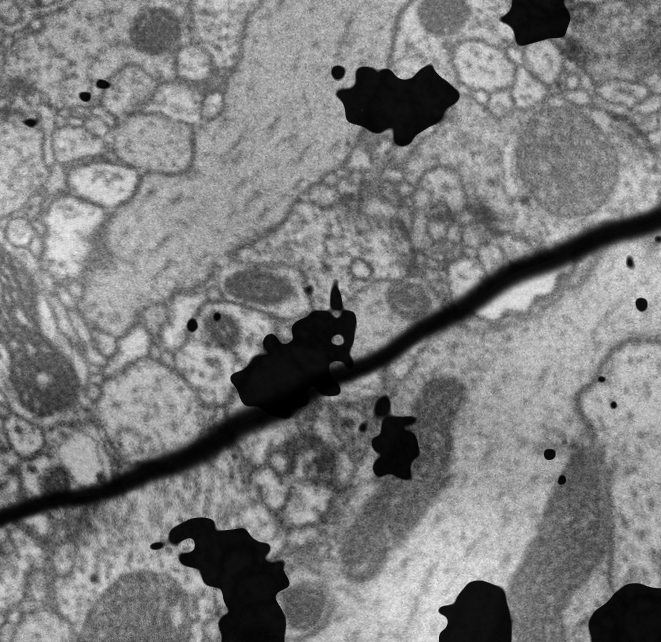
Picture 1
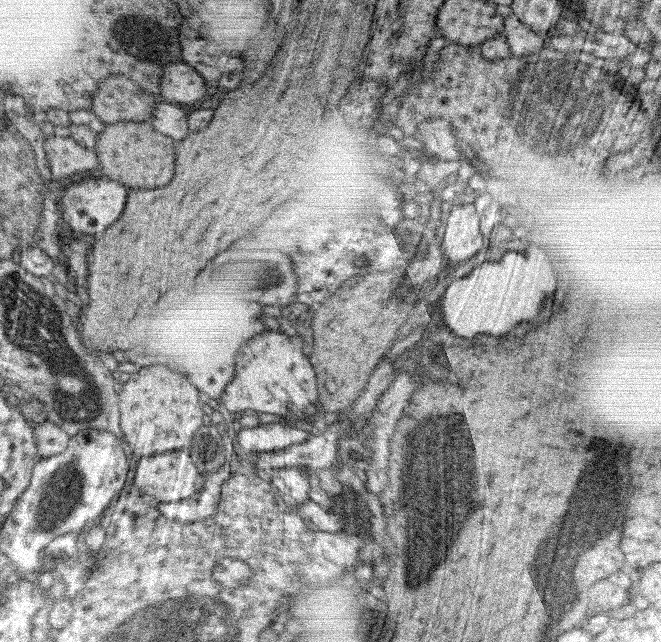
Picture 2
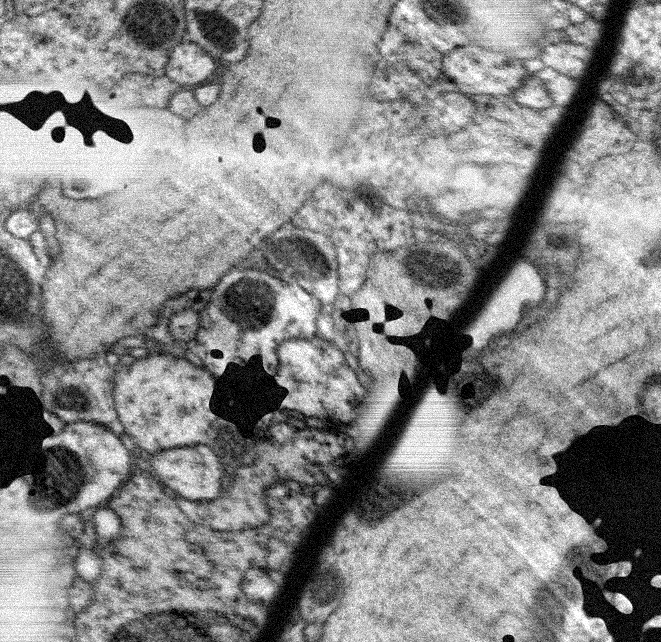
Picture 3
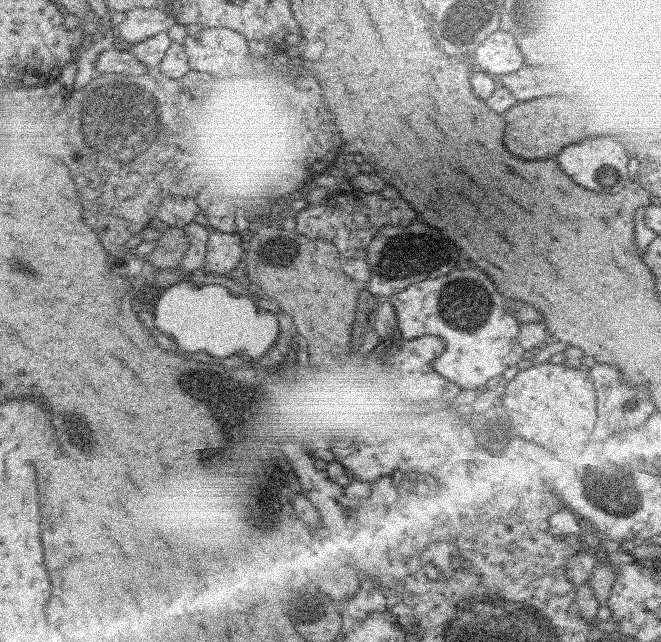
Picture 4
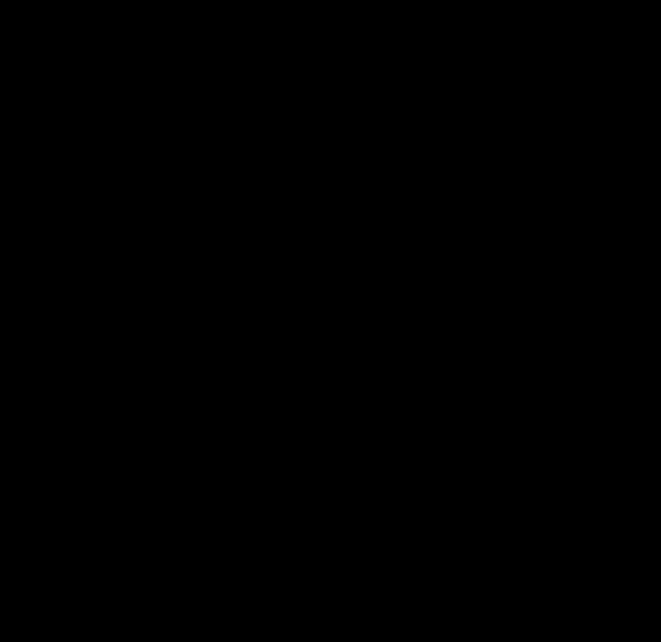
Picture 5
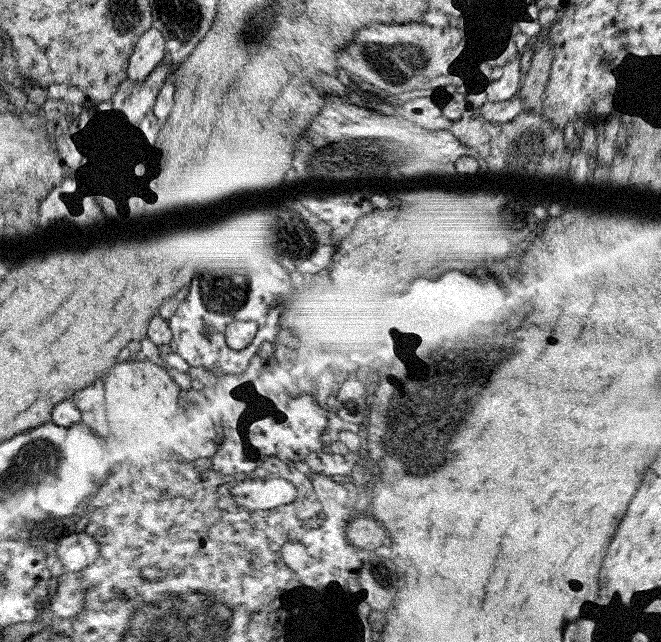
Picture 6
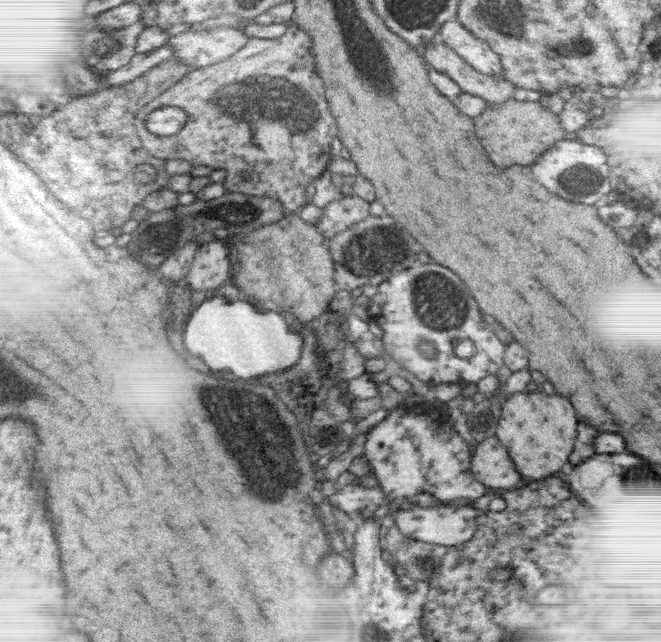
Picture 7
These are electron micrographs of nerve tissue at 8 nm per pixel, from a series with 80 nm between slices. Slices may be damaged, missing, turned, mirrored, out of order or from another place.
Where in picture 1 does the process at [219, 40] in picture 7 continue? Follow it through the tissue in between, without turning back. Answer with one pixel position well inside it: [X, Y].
[477, 65]

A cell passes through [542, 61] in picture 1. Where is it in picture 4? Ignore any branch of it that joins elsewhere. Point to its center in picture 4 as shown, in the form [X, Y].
[141, 23]

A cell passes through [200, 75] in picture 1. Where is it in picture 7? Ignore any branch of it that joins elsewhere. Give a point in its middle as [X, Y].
[478, 55]

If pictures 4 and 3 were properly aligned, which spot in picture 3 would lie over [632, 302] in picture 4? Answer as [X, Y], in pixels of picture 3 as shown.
[58, 301]

